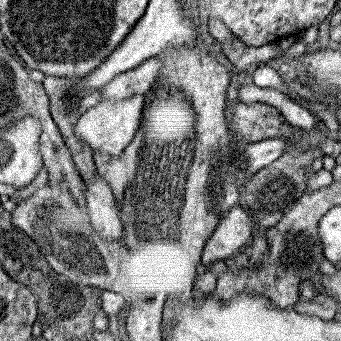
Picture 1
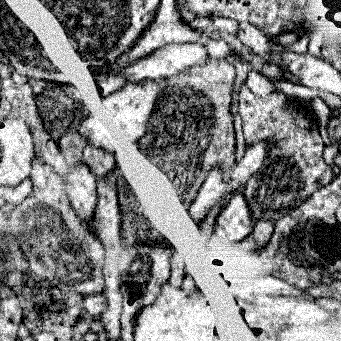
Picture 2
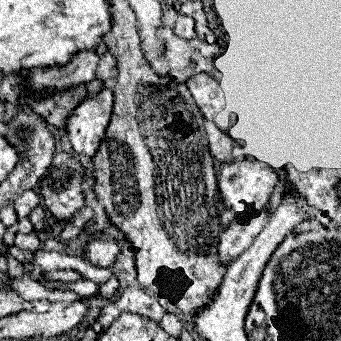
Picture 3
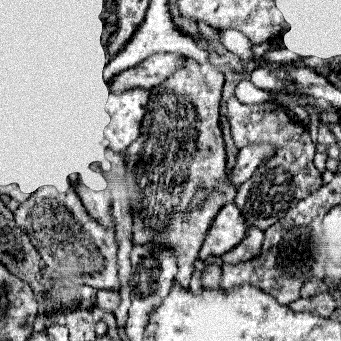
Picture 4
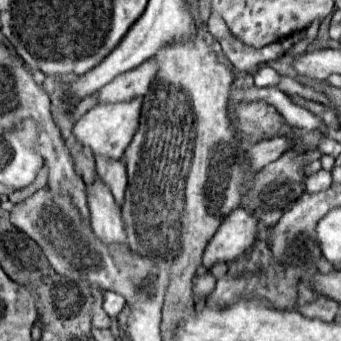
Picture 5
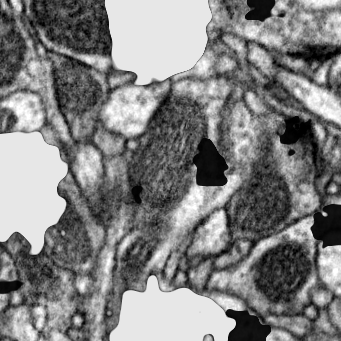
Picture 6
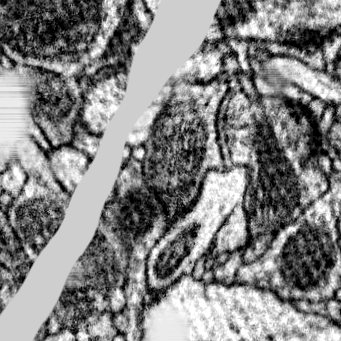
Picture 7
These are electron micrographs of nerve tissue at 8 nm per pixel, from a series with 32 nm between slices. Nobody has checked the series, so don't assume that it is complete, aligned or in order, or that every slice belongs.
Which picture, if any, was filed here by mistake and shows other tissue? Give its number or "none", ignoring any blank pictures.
none

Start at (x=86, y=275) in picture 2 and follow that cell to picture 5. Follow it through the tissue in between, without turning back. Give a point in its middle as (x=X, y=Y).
(x=50, y=220)

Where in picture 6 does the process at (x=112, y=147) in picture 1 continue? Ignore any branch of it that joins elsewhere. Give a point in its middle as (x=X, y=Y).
(x=127, y=114)

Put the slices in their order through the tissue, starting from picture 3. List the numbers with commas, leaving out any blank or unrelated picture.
3, 5, 1, 4, 2, 6, 7

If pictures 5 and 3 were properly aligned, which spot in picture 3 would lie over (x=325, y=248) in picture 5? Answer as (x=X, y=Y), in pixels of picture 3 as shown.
(x=0, y=143)

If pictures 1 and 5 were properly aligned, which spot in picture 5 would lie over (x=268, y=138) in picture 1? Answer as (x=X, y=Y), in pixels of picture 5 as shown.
(x=268, y=138)

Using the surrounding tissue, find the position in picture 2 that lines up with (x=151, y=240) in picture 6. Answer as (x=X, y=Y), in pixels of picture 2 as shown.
(x=150, y=250)

